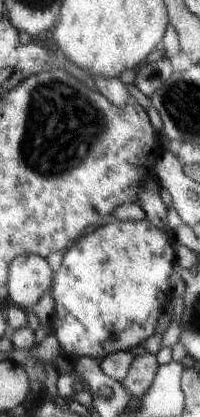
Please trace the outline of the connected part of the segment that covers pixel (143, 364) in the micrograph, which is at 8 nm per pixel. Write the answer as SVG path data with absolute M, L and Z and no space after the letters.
M148 351L142 356L137 353L126 378L122 381L128 394L141 399L150 390L158 367L156 355Z

